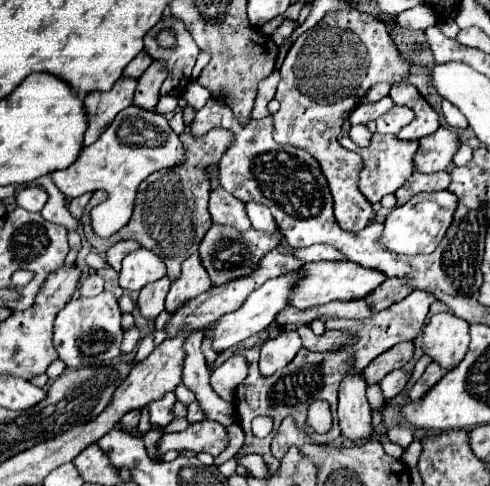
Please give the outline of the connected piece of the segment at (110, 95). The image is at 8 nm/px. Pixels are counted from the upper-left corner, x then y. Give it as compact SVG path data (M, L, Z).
M123 76L117 84L107 92L89 92L85 96L85 106L89 110L89 130L85 132L83 146L95 142L103 130L113 122L113 118L127 106L133 104L133 94L137 88L137 80L131 76Z

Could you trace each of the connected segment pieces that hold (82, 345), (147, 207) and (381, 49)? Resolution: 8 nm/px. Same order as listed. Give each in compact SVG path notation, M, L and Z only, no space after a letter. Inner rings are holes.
M101 292L93 298L73 298L65 304L61 314L57 314L53 344L67 368L109 364L109 360L121 356L121 340L121 310L113 292Z
M213 128L203 138L193 138L191 132L183 132L183 134L179 134L179 140L183 142L185 162L177 164L173 168L167 168L167 170L153 172L149 178L145 178L139 184L135 206L133 206L133 216L119 232L115 232L109 238L101 238L91 228L91 216L89 216L91 208L107 200L105 190L93 192L89 204L85 206L83 218L81 218L85 238L95 250L107 252L113 244L117 244L121 240L135 240L141 246L145 246L147 250L155 252L165 262L167 276L171 280L177 278L177 274L181 272L181 262L189 254L197 252L203 236L207 234L207 230L211 226L211 218L207 212L209 180L203 176L203 168L221 160L225 150L233 144L233 133L223 128Z
M357 8L329 12L293 42L281 66L281 82L275 92L281 108L273 114L273 138L281 146L289 144L303 148L317 158L335 200L335 218L339 226L345 226L349 232L365 228L375 214L371 204L365 202L365 196L357 190L357 170L361 170L361 160L357 154L341 148L337 136L351 110L371 86L379 82L401 82L409 76L409 68L411 64L401 58L387 26L379 18L363 14ZM355 44L361 44L363 54L357 54L357 50L353 52Z

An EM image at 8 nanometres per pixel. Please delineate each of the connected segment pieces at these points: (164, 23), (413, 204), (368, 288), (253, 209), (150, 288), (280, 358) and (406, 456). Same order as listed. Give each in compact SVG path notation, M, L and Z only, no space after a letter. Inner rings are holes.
M175 18L161 20L145 36L145 50L149 50L153 60L157 60L157 56L159 56L161 60L165 60L169 64L169 76L161 86L161 94L181 96L181 92L189 84L191 70L195 66L195 42L193 42L191 34L185 30L183 22L177 22ZM161 30L171 30L173 32L173 36L175 36L175 46L173 48L159 46L157 34Z
M449 190L419 192L407 204L397 206L389 212L389 216L383 222L381 244L389 252L397 252L397 254L409 254L409 256L429 254L443 240L447 228L453 222L455 210L457 210L457 196L453 192L449 192Z
M351 260L343 262L311 262L305 266L305 278L301 280L301 286L293 292L293 306L295 308L313 308L323 306L329 302L351 302L361 300L367 294L371 294L381 282L385 280L385 274L377 268L367 268Z
M249 202L249 204L245 204L245 208L247 208L247 216L249 216L249 220L251 220L251 224L253 224L255 230L271 234L271 236L277 236L279 242L285 242L285 238L283 238L281 230L277 228L271 212L265 206L261 206L257 202Z
M163 276L163 278L159 278L155 282L149 282L147 286L141 288L141 292L139 292L139 310L145 318L153 320L165 308L163 302L165 302L165 296L169 292L169 284L171 284L171 280L167 276Z
M283 330L277 338L267 340L261 346L259 358L259 372L261 376L271 376L277 370L285 368L301 348L301 338L295 330Z
M414 440L407 448L404 449L402 461L409 467L417 465L419 455L422 452L422 444L418 440Z

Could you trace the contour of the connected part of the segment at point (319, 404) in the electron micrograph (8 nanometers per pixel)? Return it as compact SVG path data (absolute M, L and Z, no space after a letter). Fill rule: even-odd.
M317 400L317 402L313 402L309 406L309 410L307 410L307 426L315 434L329 434L331 432L333 418L331 418L329 404L325 400Z

